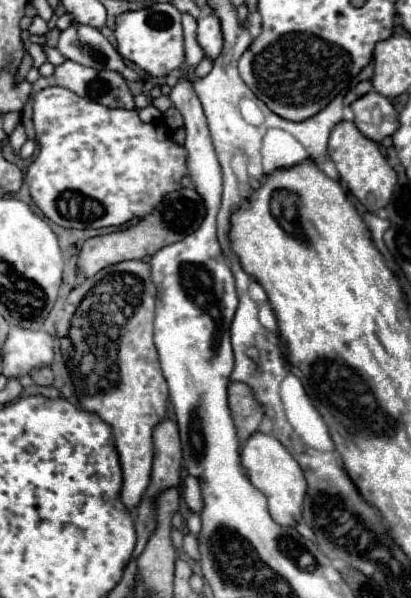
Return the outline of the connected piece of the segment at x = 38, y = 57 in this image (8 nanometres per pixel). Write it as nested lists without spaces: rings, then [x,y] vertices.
[[[32,42],[26,43],[28,53],[33,58],[33,66],[39,69],[42,64],[47,61],[46,55],[39,44],[31,44]]]

